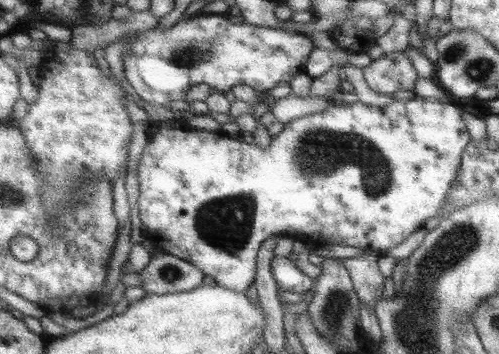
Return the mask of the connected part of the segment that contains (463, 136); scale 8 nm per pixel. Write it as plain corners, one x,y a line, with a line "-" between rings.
415,96
414,99
394,101
381,108
366,105
362,101
344,103
316,114
309,114
286,123
281,132
271,136
272,143
267,150
256,144
247,144
242,139
234,140
226,134
208,131
199,127
165,128
164,125
153,125
149,130
148,142
140,159
138,167
139,218
146,226
145,238
157,249
187,260
197,266
217,283
226,288
246,291
257,275
257,252
262,241
271,234
287,235
295,239
298,235
308,235
330,244
350,245
358,248
384,252
393,246
402,244
414,231
422,229
428,218
438,217
439,210
445,204
445,198
451,189
451,184
459,171
461,154
471,142
471,136
466,123
462,120
461,109
456,101
424,98

